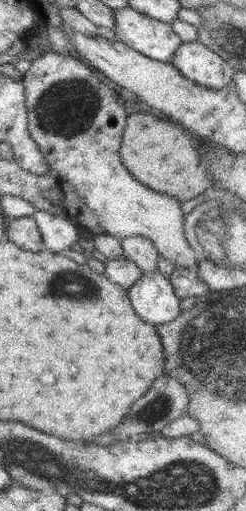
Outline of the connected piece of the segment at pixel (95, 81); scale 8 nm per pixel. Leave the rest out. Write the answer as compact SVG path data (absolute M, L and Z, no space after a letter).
M55 51L35 55L31 68L23 73L22 83L25 85L25 105L27 105L28 131L31 138L39 145L49 170L55 172L65 182L69 182L79 192L85 206L99 218L101 224L99 228L103 233L120 240L129 236L147 238L155 244L158 253L171 266L175 266L175 269L196 271L197 254L185 238L182 202L141 184L141 181L137 181L121 161L119 148L128 114L118 89L74 54Z

